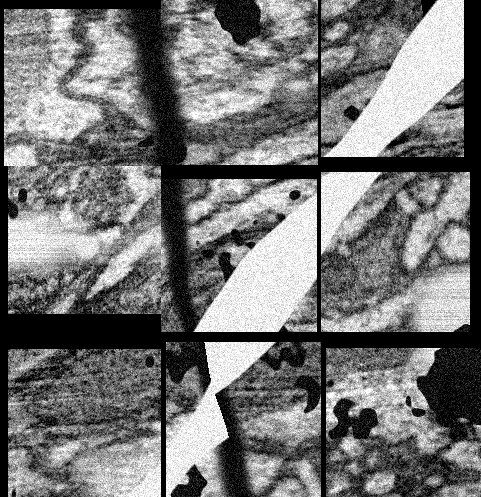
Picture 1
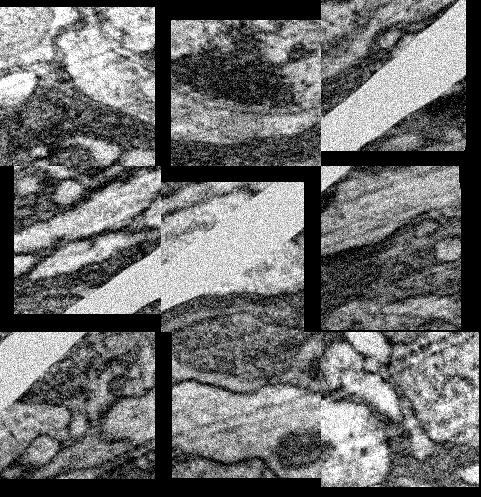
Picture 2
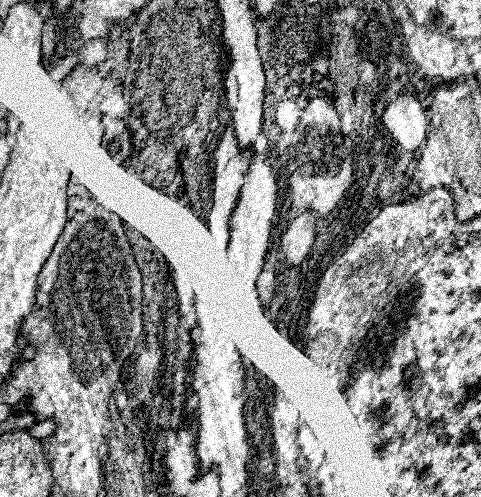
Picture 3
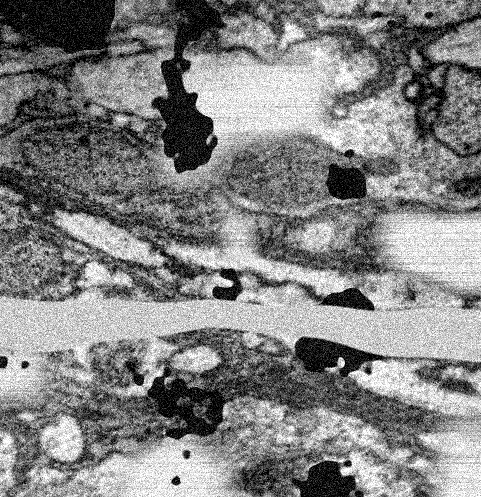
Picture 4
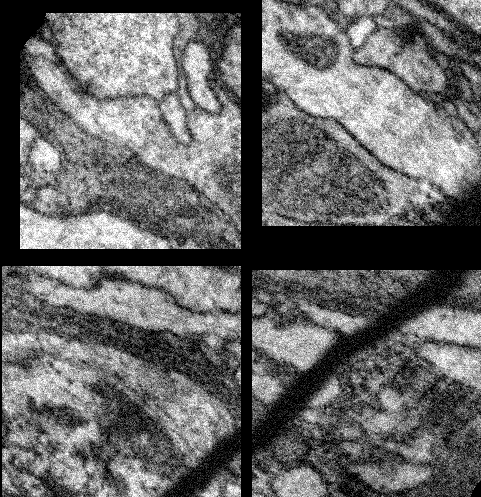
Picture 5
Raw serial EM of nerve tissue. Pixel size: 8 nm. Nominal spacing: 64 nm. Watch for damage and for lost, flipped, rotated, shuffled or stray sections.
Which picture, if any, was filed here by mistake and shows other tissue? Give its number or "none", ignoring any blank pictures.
none

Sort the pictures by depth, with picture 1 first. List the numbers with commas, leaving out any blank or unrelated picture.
1, 4, 3, 5, 2

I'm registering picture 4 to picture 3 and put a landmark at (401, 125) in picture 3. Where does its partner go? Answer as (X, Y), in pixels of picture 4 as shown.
(72, 443)

